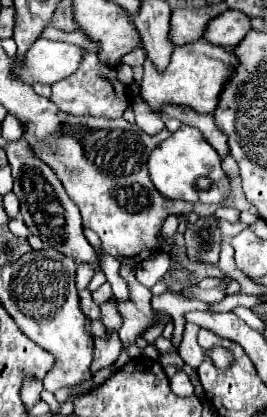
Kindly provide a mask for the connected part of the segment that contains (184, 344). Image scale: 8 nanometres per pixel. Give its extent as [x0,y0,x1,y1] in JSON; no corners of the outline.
[178,322,206,368]

